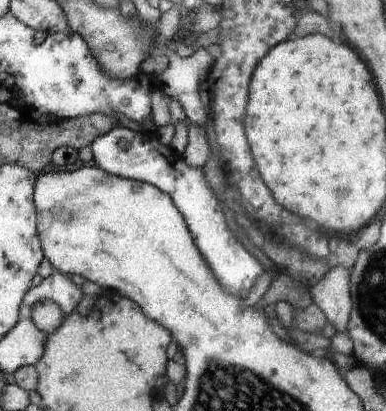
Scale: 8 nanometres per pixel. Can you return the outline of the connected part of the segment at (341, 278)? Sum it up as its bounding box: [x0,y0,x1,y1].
[310,267,352,332]

